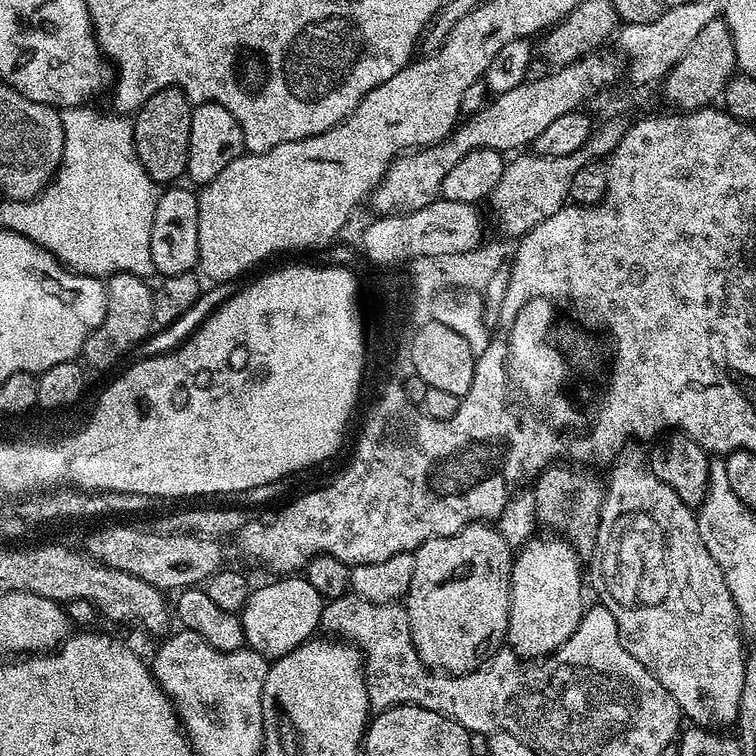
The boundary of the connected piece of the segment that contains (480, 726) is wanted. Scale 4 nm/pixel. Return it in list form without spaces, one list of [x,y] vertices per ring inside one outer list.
[[[355,594],[334,597],[325,603],[320,615],[320,628],[333,637],[343,638],[355,644],[361,650],[364,657],[364,674],[368,684],[369,702],[376,710],[396,708],[399,704],[413,704],[422,706],[426,710],[434,710],[434,714],[442,714],[458,722],[470,734],[477,734],[476,732],[488,734],[490,716],[500,714],[502,708],[508,708],[508,702],[514,698],[516,689],[520,688],[519,677],[522,675],[522,670],[516,653],[511,650],[497,651],[472,672],[449,674],[429,668],[422,662],[418,650],[415,649],[410,622],[407,620],[407,610],[400,602],[379,604]]]

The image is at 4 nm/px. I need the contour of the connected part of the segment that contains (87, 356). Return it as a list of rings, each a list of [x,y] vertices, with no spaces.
[[[118,272],[107,277],[108,312],[104,321],[86,338],[82,353],[83,363],[89,369],[108,368],[118,363],[136,343],[139,345],[153,331],[153,289],[148,288],[148,282],[145,277],[135,276],[133,272]]]

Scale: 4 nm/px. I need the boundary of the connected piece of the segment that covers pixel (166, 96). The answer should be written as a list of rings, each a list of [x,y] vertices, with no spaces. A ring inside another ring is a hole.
[[[160,88],[137,111],[133,119],[136,153],[143,168],[158,184],[177,181],[174,179],[187,171],[192,110],[191,101],[180,88]]]

